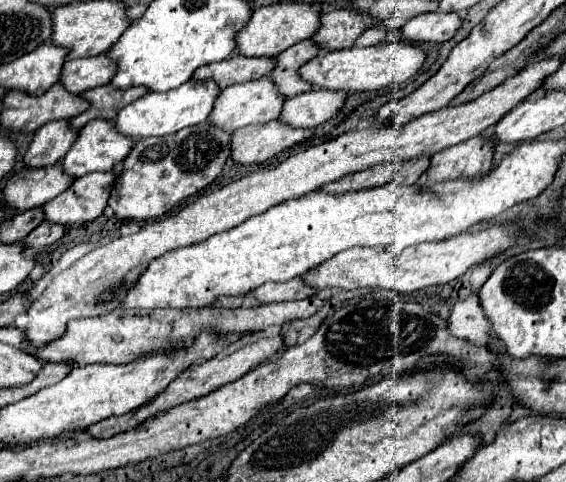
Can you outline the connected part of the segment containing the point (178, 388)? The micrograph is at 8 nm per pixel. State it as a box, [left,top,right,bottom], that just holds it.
[85,336,283,438]

